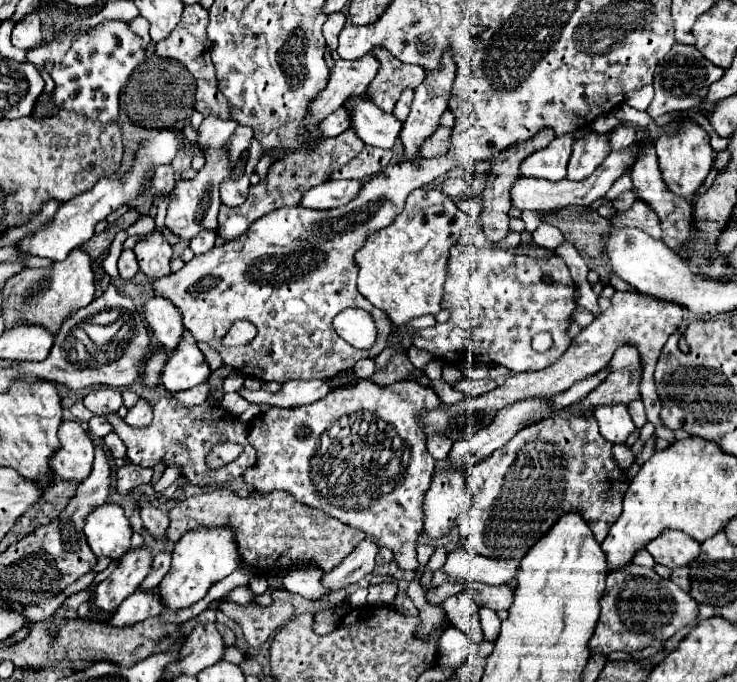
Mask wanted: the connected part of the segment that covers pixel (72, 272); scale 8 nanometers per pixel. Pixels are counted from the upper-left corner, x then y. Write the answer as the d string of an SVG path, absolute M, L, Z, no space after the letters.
M74 249L64 261L54 263L48 269L30 269L20 271L14 279L8 281L8 287L2 291L2 311L4 311L4 329L14 329L18 319L24 319L26 325L40 325L52 335L58 335L64 319L74 311L86 307L94 299L94 275L90 267L90 257L82 249Z

